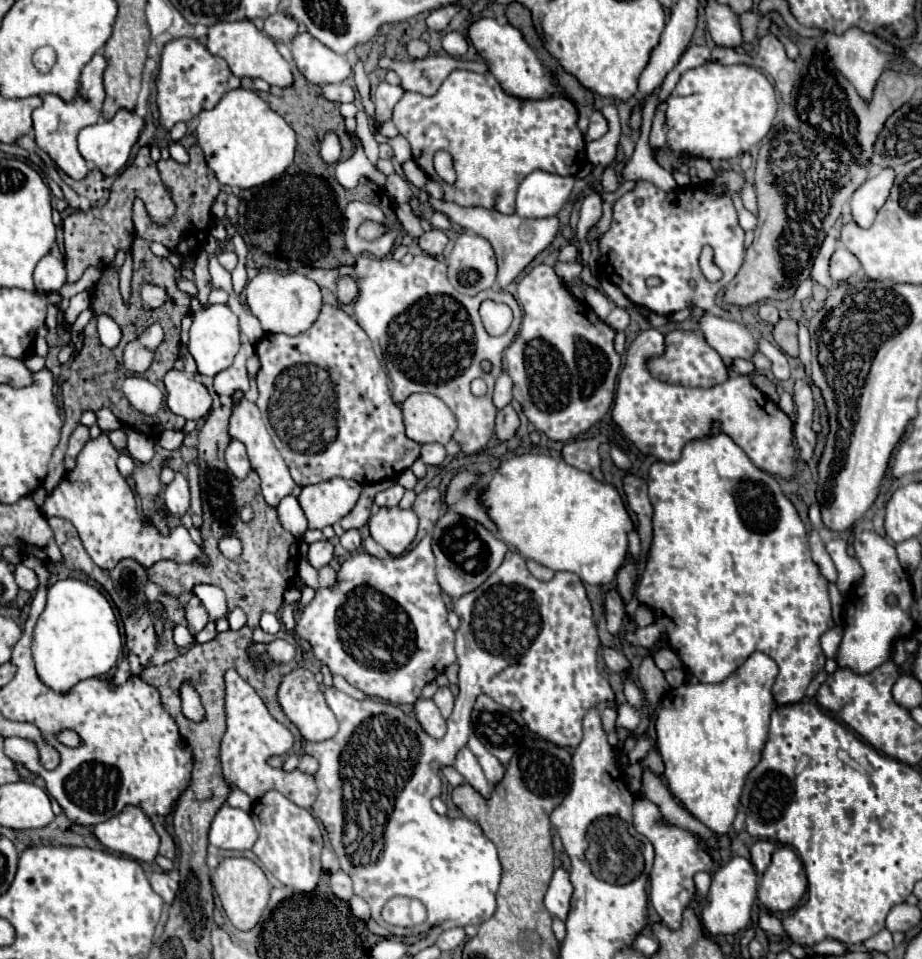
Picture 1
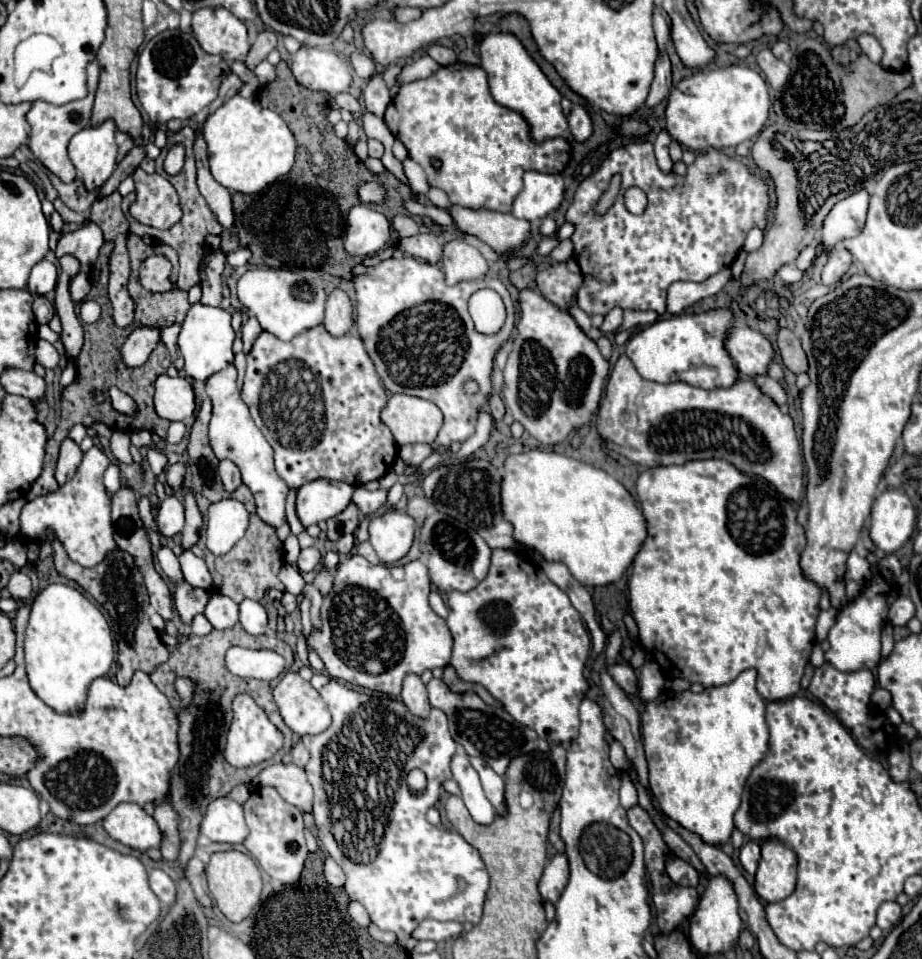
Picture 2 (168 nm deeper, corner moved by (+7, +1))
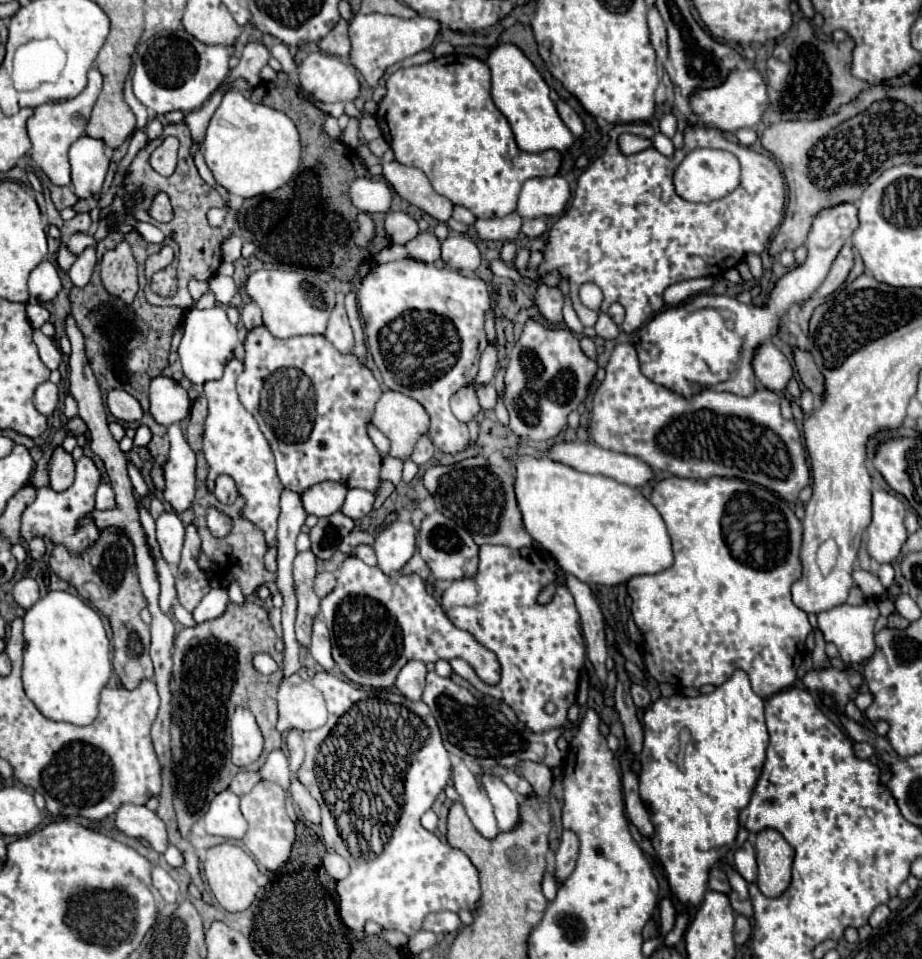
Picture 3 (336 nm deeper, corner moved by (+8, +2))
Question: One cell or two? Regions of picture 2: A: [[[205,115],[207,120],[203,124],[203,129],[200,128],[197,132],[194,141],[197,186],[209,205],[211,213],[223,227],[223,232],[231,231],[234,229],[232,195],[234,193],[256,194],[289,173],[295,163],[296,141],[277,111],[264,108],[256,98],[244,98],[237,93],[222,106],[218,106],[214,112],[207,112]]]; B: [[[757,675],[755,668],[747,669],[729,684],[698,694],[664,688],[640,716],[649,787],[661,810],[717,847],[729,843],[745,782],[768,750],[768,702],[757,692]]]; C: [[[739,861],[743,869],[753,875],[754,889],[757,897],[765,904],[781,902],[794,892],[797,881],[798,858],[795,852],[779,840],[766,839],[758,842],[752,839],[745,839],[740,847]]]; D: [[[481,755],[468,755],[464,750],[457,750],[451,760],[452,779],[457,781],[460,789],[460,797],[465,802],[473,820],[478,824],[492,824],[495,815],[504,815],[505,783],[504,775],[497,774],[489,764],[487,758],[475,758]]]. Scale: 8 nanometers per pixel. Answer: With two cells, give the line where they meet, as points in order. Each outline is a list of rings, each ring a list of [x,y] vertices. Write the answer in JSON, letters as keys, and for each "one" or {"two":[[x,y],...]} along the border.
{"A":{"two":[[200,131],[206,145],[207,165],[210,173],[233,193]]},"B":"one","C":{"two":[[760,842],[760,857],[754,875]]},"D":{"two":[[471,755],[469,761],[477,773],[484,795],[494,807],[496,814]]}}

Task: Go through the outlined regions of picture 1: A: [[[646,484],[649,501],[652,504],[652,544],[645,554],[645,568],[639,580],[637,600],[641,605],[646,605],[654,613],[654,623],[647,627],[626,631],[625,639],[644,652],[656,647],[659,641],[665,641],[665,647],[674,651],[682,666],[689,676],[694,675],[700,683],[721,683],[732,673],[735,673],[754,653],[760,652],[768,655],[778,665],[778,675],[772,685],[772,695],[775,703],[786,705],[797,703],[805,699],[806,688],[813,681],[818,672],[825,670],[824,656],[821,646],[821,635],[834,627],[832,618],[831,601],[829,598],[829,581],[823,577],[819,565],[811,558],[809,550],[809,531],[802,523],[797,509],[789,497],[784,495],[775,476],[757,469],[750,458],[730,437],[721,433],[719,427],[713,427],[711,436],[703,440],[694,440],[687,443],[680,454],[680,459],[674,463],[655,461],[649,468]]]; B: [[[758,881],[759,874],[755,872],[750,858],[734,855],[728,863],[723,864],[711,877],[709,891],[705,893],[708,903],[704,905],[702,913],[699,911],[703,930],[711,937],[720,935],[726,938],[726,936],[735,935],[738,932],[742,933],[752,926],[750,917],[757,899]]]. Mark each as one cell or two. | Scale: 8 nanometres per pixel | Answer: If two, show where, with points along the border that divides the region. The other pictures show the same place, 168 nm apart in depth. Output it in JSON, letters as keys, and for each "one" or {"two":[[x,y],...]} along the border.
{"A":"one","B":"one"}

